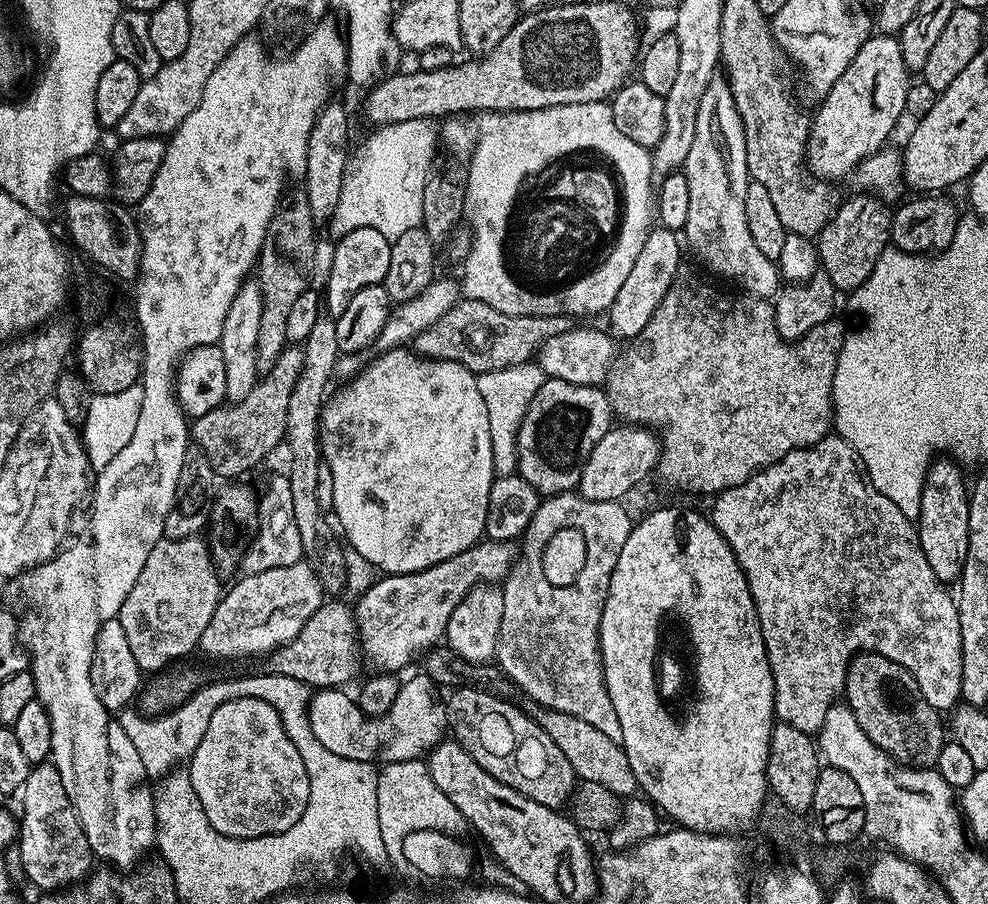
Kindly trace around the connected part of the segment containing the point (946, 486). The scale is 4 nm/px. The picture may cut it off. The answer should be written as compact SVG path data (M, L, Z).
M937 458L932 461L924 479L924 489L920 499L920 519L916 524L916 533L930 562L930 570L942 582L959 581L968 549L968 523L970 506L968 505L969 485L964 485L965 469L951 458Z

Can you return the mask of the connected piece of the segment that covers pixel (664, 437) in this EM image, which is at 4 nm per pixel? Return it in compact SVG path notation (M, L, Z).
M688 266L681 267L680 273L674 278L670 290L666 290L666 298L658 304L658 310L654 310L654 318L646 322L646 330L638 334L635 340L623 349L622 355L612 365L606 381L606 391L613 417L617 421L642 428L651 428L657 433L662 441L660 450L660 461L656 463L656 472L672 488L681 488L688 492L712 492L719 494L728 488L738 486L746 482L761 468L778 462L786 454L790 454L799 448L811 448L823 440L825 436L833 431L834 421L832 419L832 387L834 386L834 370L836 369L836 355L842 350L844 337L846 335L845 325L840 325L836 318L822 322L814 326L800 340L791 342L784 340L778 334L774 322L775 307L767 299L747 294L736 294L740 296L727 296L719 292L712 284L699 280Z

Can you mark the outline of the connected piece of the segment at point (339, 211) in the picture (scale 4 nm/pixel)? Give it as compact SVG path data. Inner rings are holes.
M431 119L411 120L385 124L369 138L364 152L355 153L354 159L344 174L342 194L338 197L338 206L326 228L339 238L350 234L350 230L369 228L378 230L387 240L397 240L406 230L419 225L422 221L422 190L432 166L432 158L438 151L438 128Z

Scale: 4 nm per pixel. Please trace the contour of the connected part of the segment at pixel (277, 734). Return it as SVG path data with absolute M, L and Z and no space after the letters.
M234 698L210 718L198 750L187 761L186 773L202 807L219 834L228 838L257 838L290 830L310 798L310 778L302 754L290 742L282 718L262 698Z

